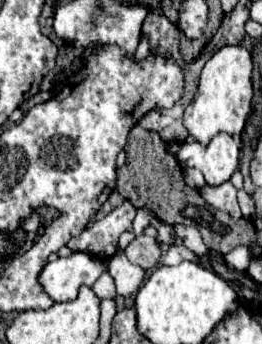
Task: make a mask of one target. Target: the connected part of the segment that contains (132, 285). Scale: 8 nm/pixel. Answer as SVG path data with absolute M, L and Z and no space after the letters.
M117 251L115 257L111 257L107 271L115 279L115 287L117 287L119 297L133 295L145 279L145 271L139 269L137 265L131 265L123 251Z

